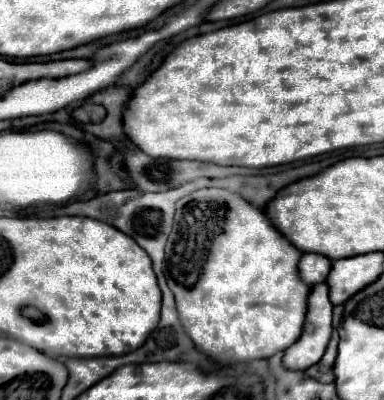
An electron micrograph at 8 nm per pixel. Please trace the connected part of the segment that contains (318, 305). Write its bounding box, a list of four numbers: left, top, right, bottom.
[283,282,333,370]

